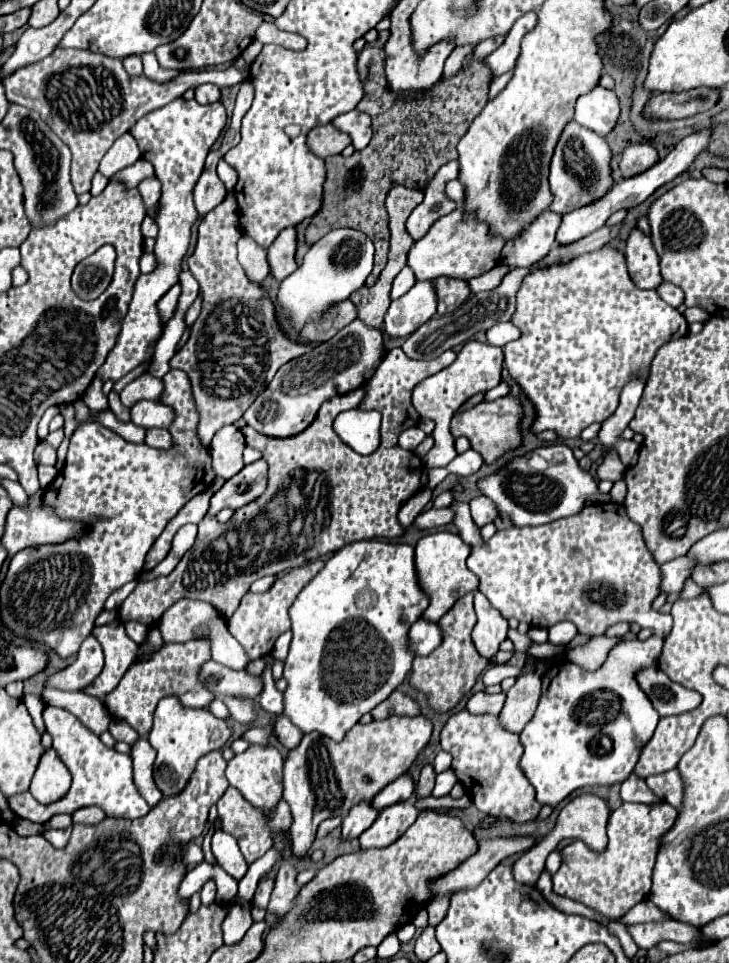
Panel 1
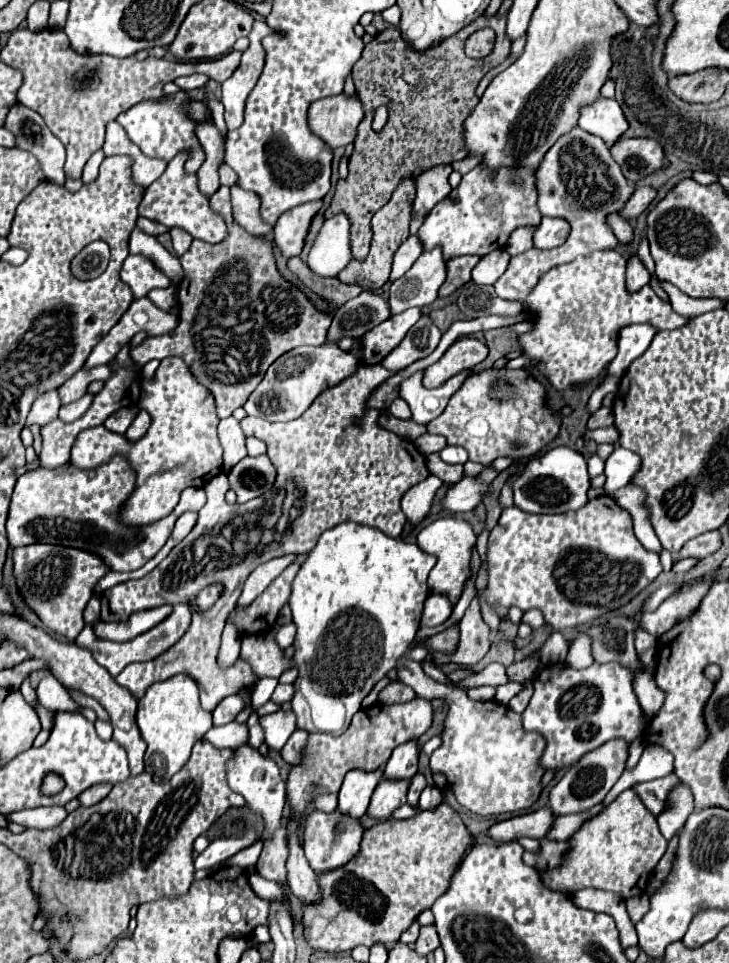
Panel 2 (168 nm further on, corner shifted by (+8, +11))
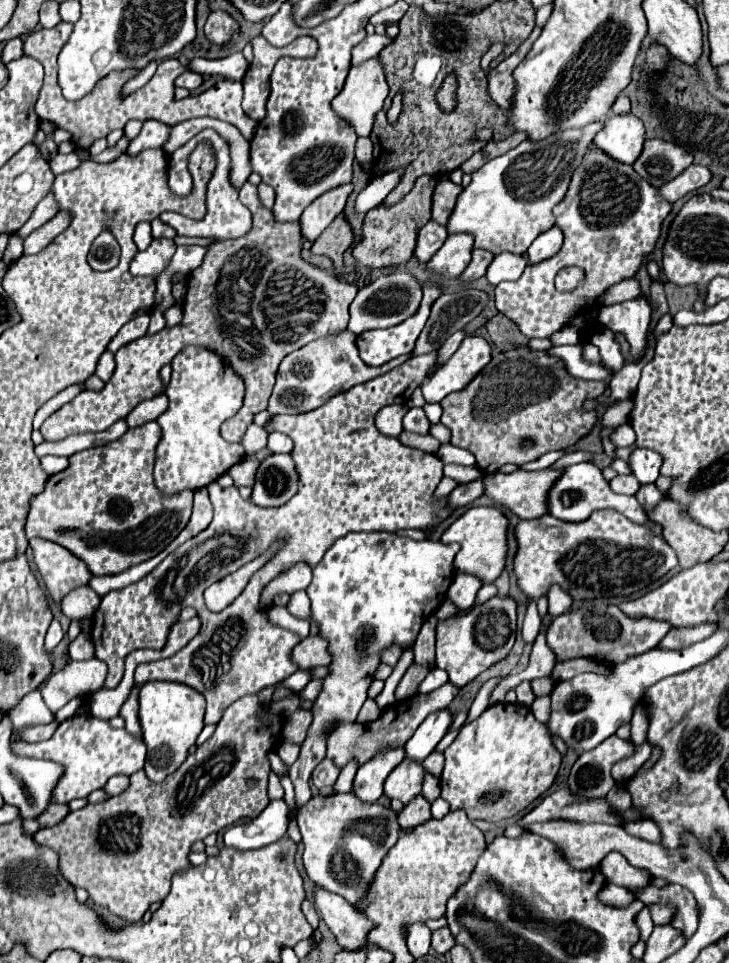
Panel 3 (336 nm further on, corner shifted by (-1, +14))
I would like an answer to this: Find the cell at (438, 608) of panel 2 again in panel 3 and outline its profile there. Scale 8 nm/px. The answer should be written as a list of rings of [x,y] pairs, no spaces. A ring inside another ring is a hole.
[[[457,574],[453,584],[449,586],[447,598],[459,610],[467,610],[473,604],[475,594],[477,594],[479,588],[481,588],[481,582],[475,576],[471,576],[471,574]]]

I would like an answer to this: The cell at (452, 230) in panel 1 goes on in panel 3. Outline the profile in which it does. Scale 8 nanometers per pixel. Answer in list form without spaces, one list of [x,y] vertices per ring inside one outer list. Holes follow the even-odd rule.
[[[601,122],[587,124],[581,130],[557,132],[539,142],[525,140],[503,156],[485,162],[485,166],[473,172],[471,184],[457,196],[455,208],[447,220],[447,232],[469,232],[475,238],[475,248],[493,254],[525,254],[531,242],[555,224],[551,208],[563,200],[571,172],[577,162],[581,162],[583,148],[587,148],[597,130],[601,130]]]

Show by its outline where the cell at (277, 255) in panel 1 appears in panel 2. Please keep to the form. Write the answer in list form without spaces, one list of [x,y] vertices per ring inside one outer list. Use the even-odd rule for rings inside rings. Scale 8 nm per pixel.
[[[312,201],[280,215],[280,219],[274,225],[274,243],[284,253],[284,257],[294,257],[302,253],[310,223],[314,215],[320,211],[320,207],[322,201]]]

